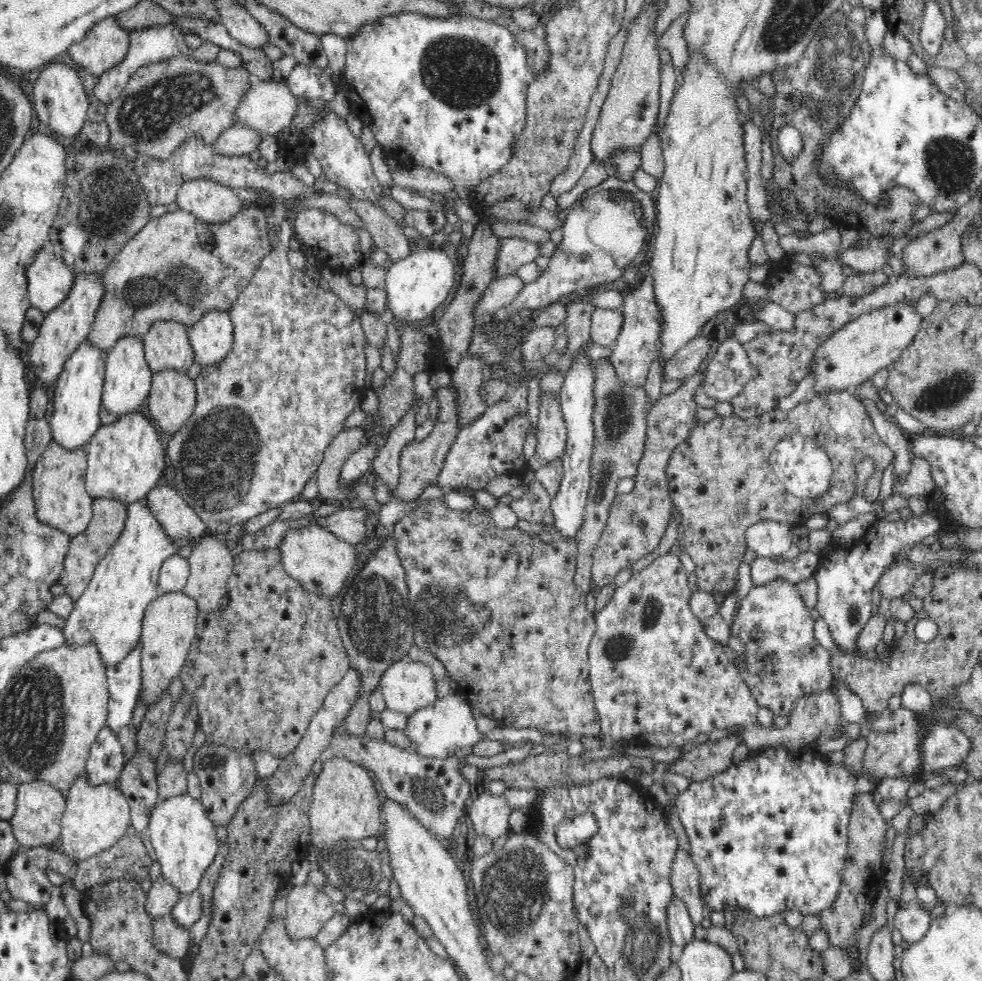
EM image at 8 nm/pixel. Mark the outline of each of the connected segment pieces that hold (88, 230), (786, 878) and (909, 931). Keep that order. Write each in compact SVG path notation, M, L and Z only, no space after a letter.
M91 145L90 150L70 152L63 194L60 214L50 228L48 242L56 257L62 257L74 274L102 272L125 242L151 218L152 206L138 175L128 166L125 156L112 148Z
M798 747L798 750L784 750L784 748L776 748L776 750L772 750L772 748L762 748L762 750L756 750L756 754L750 754L750 756L748 756L744 762L740 762L740 764L731 764L724 773L718 773L716 776L708 778L704 781L691 781L688 789L678 793L674 807L676 812L678 812L678 822L682 822L682 826L688 835L688 842L690 843L690 856L694 861L694 865L696 865L696 869L698 869L698 872L700 872L700 890L702 890L702 895L704 895L702 896L702 905L704 905L704 909L706 909L707 913L711 911L725 911L726 908L732 907L739 908L744 912L752 913L756 917L770 918L777 913L784 914L785 911L796 908L796 911L802 913L804 916L808 914L816 914L816 912L820 912L822 910L828 910L828 907L832 906L833 902L836 902L837 894L840 892L840 886L842 886L844 866L846 866L845 862L848 850L847 834L852 806L854 806L854 802L858 794L864 794L866 792L871 793L876 789L876 784L873 783L864 773L852 773L852 769L846 766L846 764L834 764L834 766L830 766L828 762L824 762L824 758L816 758L816 756L820 756L820 754L816 754L816 750L814 750L814 748Z
M917 898L909 902L904 909L898 909L894 917L894 927L900 931L908 945L915 944L924 938L930 924L930 912L923 908Z

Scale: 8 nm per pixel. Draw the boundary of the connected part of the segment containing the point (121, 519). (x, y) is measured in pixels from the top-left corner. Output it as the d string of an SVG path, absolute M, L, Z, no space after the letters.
M96 497L93 501L93 515L91 523L82 534L71 538L69 549L64 557L64 568L60 582L65 586L65 591L73 601L78 600L86 589L92 578L97 562L104 556L105 552L116 543L124 530L127 509L122 501L112 497Z

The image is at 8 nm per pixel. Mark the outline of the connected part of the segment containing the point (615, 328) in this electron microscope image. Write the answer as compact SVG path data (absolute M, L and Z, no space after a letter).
M597 308L592 312L590 342L596 346L611 347L623 325L621 309Z

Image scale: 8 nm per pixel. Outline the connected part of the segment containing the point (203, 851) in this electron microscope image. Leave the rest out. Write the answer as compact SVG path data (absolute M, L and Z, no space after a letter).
M187 792L160 800L149 814L146 833L151 838L158 862L162 866L161 876L178 889L182 897L199 889L204 871L212 865L218 852L216 826L208 816L208 810L202 806L201 799L192 798Z

